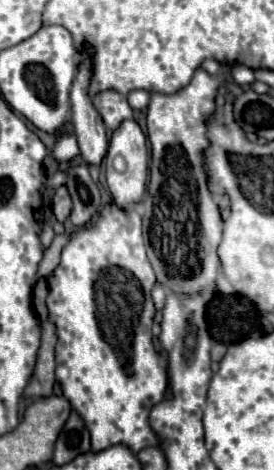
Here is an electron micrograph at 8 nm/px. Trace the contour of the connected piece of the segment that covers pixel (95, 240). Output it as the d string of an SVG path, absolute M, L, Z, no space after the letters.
M107 203L89 227L79 229L71 235L69 243L61 253L59 267L47 277L49 281L49 319L57 325L57 381L61 383L63 395L69 399L71 407L85 419L91 433L91 449L101 451L109 445L123 443L133 453L161 442L161 437L153 433L149 425L151 407L165 399L167 391L167 367L153 347L153 299L151 287L155 283L155 273L145 255L145 245L141 237L141 217L135 209L121 211L115 203Z

